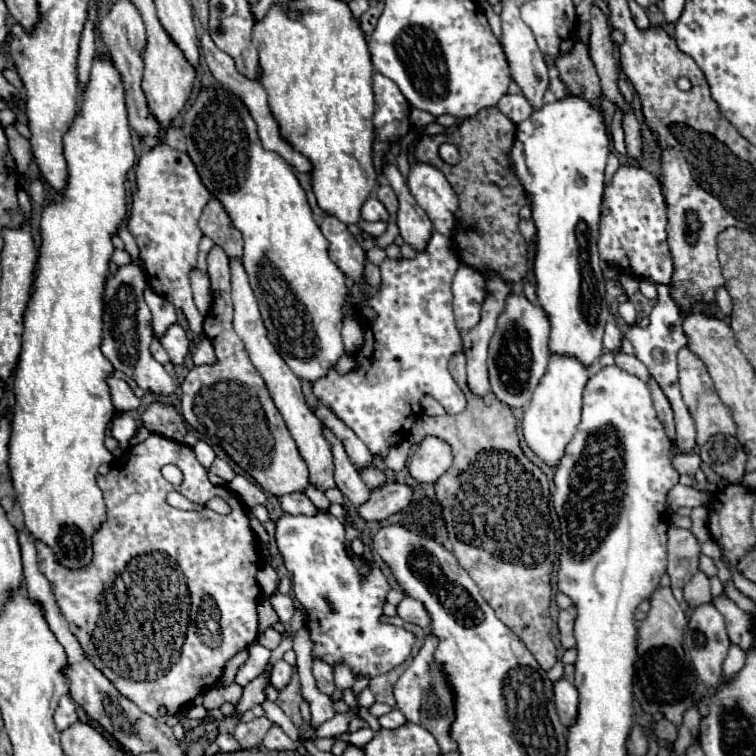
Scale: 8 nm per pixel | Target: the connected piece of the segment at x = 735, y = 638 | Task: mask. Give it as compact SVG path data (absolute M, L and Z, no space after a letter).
M719 595L713 597L711 601L715 605L715 609L725 617L727 623L727 635L731 639L731 643L737 643L743 649L751 649L755 647L755 623L751 621L751 617L741 611L729 597Z

